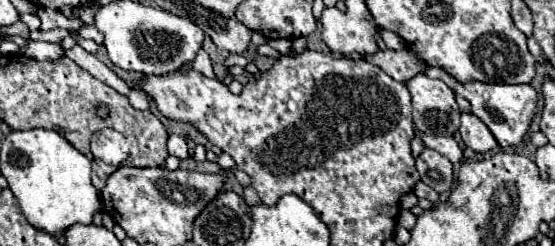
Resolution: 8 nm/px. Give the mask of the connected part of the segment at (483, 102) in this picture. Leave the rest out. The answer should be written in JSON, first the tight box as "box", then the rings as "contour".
{"box":[425,66,537,146],"contour":[[[425,66],[425,74],[429,78],[443,80],[449,88],[453,88],[457,94],[467,98],[471,102],[471,112],[487,124],[487,128],[491,130],[491,134],[501,146],[517,146],[523,140],[537,110],[537,92],[529,84],[513,84],[513,86],[511,84],[483,84],[483,82],[463,84],[463,82],[457,82],[453,76],[449,76],[443,68],[435,68],[435,66]]]}

